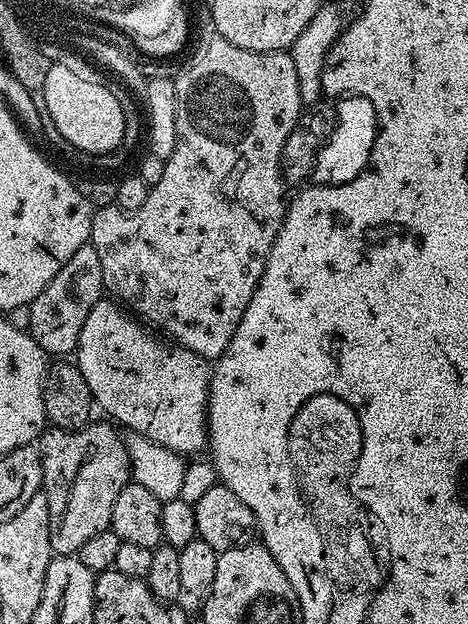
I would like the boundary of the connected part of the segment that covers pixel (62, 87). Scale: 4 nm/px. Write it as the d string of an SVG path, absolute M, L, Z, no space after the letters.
M54 64L46 72L44 95L46 112L54 120L54 131L84 154L108 154L120 146L124 138L124 106L108 86L87 78L83 69Z

